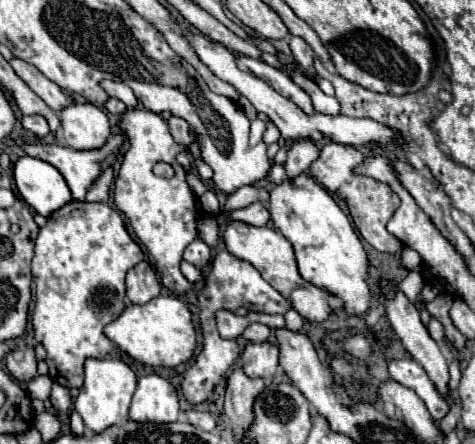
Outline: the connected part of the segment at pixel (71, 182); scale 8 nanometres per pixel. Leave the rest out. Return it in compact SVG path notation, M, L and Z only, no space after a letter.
M116 133L112 135L112 139L102 147L102 149L96 149L96 151L74 151L70 147L62 147L62 145L46 145L46 143L34 143L34 145L26 145L24 151L26 155L34 157L34 159L40 159L40 161L46 161L50 163L52 167L56 167L62 177L66 179L68 187L70 187L70 193L72 193L72 199L74 201L84 201L84 195L86 191L90 189L90 185L98 179L98 175L102 173L102 169L114 165L114 161L118 159L120 155L120 147L126 143L124 135L122 133Z

